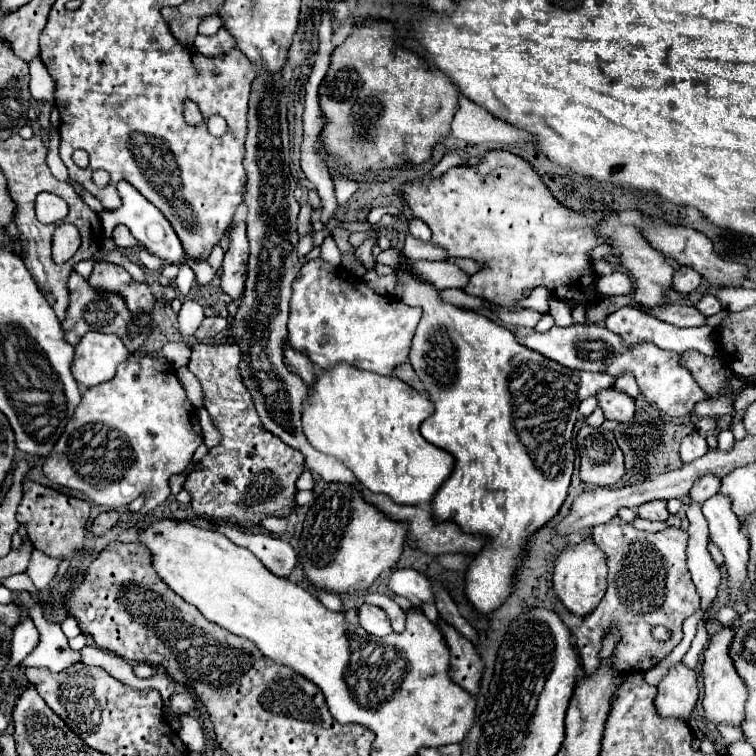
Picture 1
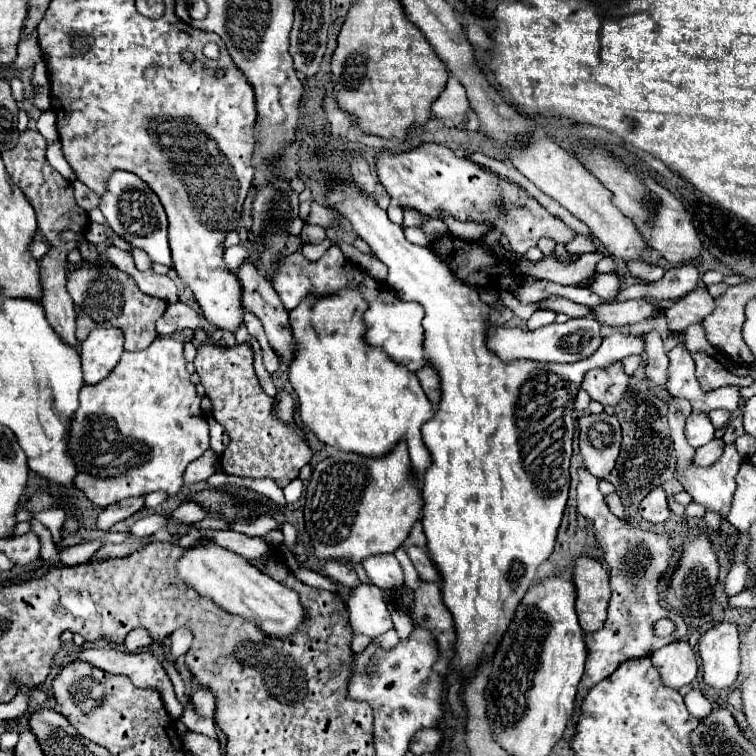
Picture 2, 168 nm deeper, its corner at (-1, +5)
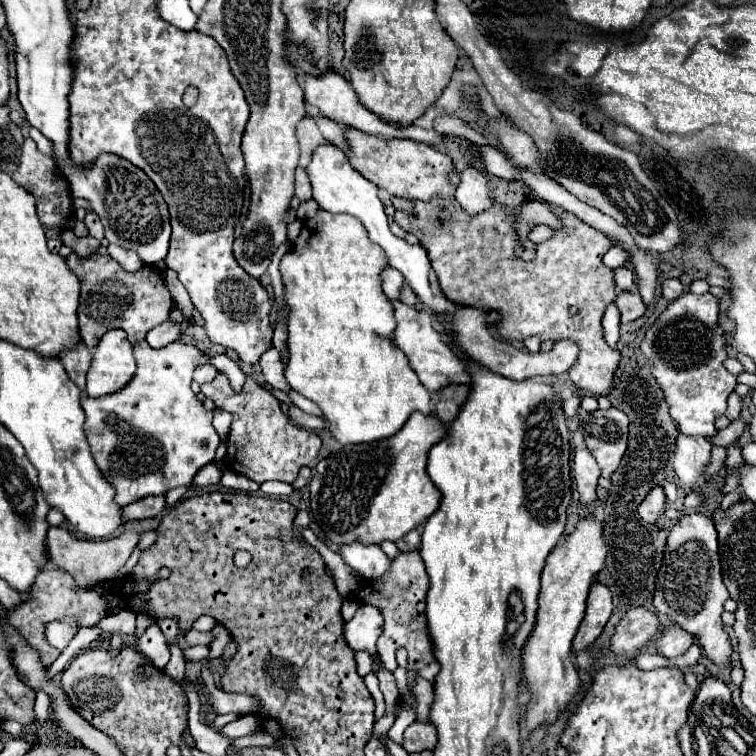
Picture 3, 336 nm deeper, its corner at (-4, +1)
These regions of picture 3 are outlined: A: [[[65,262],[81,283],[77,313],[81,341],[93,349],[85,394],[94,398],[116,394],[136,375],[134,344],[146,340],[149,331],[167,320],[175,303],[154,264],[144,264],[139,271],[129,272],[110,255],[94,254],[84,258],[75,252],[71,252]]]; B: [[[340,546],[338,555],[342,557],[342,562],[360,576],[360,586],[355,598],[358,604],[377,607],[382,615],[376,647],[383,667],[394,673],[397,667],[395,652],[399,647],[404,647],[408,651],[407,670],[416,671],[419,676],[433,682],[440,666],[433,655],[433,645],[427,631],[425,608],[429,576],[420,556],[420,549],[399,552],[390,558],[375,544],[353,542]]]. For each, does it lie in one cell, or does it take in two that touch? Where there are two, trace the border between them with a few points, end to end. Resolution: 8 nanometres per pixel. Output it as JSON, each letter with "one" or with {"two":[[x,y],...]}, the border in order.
{"A":{"two":[[133,344],[123,330],[113,328],[99,339],[93,349]]},"B":{"two":[[391,558],[388,568],[382,575],[374,578],[360,578]]}}

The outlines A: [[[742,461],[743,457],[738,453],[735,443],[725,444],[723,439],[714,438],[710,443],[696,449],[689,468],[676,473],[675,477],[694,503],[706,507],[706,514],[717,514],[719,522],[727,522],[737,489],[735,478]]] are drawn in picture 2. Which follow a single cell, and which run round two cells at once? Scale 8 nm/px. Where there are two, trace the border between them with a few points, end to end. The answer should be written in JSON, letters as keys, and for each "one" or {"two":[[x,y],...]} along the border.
{"A":{"two":[[725,444],[719,458],[711,466],[698,466],[692,462]]}}

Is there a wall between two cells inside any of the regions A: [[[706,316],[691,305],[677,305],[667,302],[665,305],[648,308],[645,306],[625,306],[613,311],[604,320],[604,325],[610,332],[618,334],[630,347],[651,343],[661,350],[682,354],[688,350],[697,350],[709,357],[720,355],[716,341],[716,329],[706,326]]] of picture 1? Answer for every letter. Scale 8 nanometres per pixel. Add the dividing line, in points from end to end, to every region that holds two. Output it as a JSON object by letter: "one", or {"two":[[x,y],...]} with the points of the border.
{"A":{"two":[[638,306],[657,319],[672,325],[681,327],[704,325]]}}

